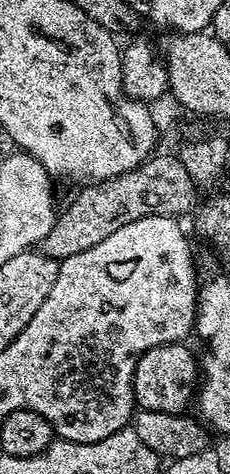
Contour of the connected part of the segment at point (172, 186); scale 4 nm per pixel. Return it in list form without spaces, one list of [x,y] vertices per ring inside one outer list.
[[[152,154],[143,163],[137,165],[132,172],[114,176],[108,180],[88,183],[71,202],[67,209],[60,211],[53,222],[53,230],[45,234],[41,251],[54,260],[73,258],[73,254],[81,254],[81,250],[89,250],[89,246],[97,246],[104,238],[109,238],[121,226],[129,226],[129,222],[137,222],[137,218],[153,218],[154,216],[174,216],[183,218],[196,207],[196,181],[185,170],[178,155],[159,156]]]

